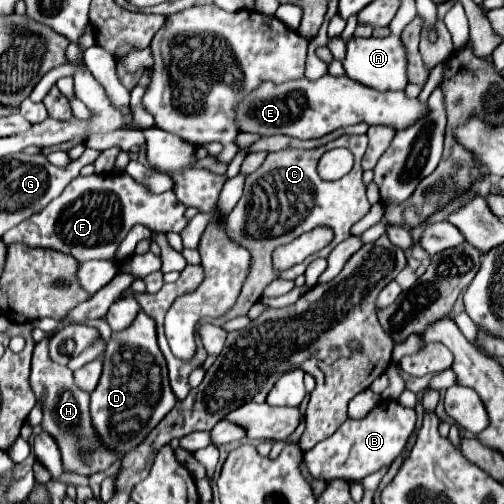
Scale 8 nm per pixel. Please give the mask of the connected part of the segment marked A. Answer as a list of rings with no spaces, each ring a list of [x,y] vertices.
[[[391,32],[387,38],[351,38],[347,42],[347,54],[343,60],[345,74],[369,88],[385,90],[403,90],[407,86],[407,58],[399,38],[401,32]]]

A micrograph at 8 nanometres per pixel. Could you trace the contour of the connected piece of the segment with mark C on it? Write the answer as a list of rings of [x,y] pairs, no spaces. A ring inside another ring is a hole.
[[[341,136],[327,146],[321,146],[317,150],[281,150],[267,154],[265,162],[245,178],[243,196],[233,208],[233,212],[227,216],[227,236],[237,242],[239,246],[247,248],[251,252],[251,264],[247,280],[237,296],[237,302],[233,308],[223,317],[217,319],[217,326],[222,326],[229,318],[247,314],[247,310],[261,298],[263,290],[275,280],[275,278],[287,278],[295,280],[299,274],[305,272],[311,260],[315,258],[327,258],[329,252],[349,238],[349,230],[355,222],[359,222],[369,212],[369,202],[365,196],[363,186],[363,168],[361,158],[367,150],[367,136]],[[333,148],[347,148],[355,156],[355,166],[349,174],[335,182],[321,180],[317,174],[317,162],[323,156],[323,152]],[[317,226],[329,226],[333,230],[333,240],[327,248],[307,258],[307,262],[301,262],[289,270],[275,270],[271,262],[271,254],[277,246],[283,246],[287,242],[293,242],[297,236],[317,228]]]

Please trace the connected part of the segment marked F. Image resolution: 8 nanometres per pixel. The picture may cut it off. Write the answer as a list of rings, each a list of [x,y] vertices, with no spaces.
[[[127,172],[77,176],[67,184],[61,196],[43,208],[43,212],[37,212],[11,228],[3,236],[3,242],[25,242],[33,248],[59,250],[75,256],[79,262],[115,260],[121,240],[135,224],[145,224],[151,232],[181,232],[189,224],[185,210],[185,204],[177,200],[173,190],[153,194]]]

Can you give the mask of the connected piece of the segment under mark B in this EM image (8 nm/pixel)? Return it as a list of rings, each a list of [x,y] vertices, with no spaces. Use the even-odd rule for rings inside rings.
[[[381,400],[363,420],[343,422],[333,436],[305,452],[305,466],[311,476],[319,480],[343,478],[349,482],[359,482],[371,472],[389,466],[403,452],[407,438],[415,428],[415,420],[417,416],[413,408],[405,408],[395,400]]]

